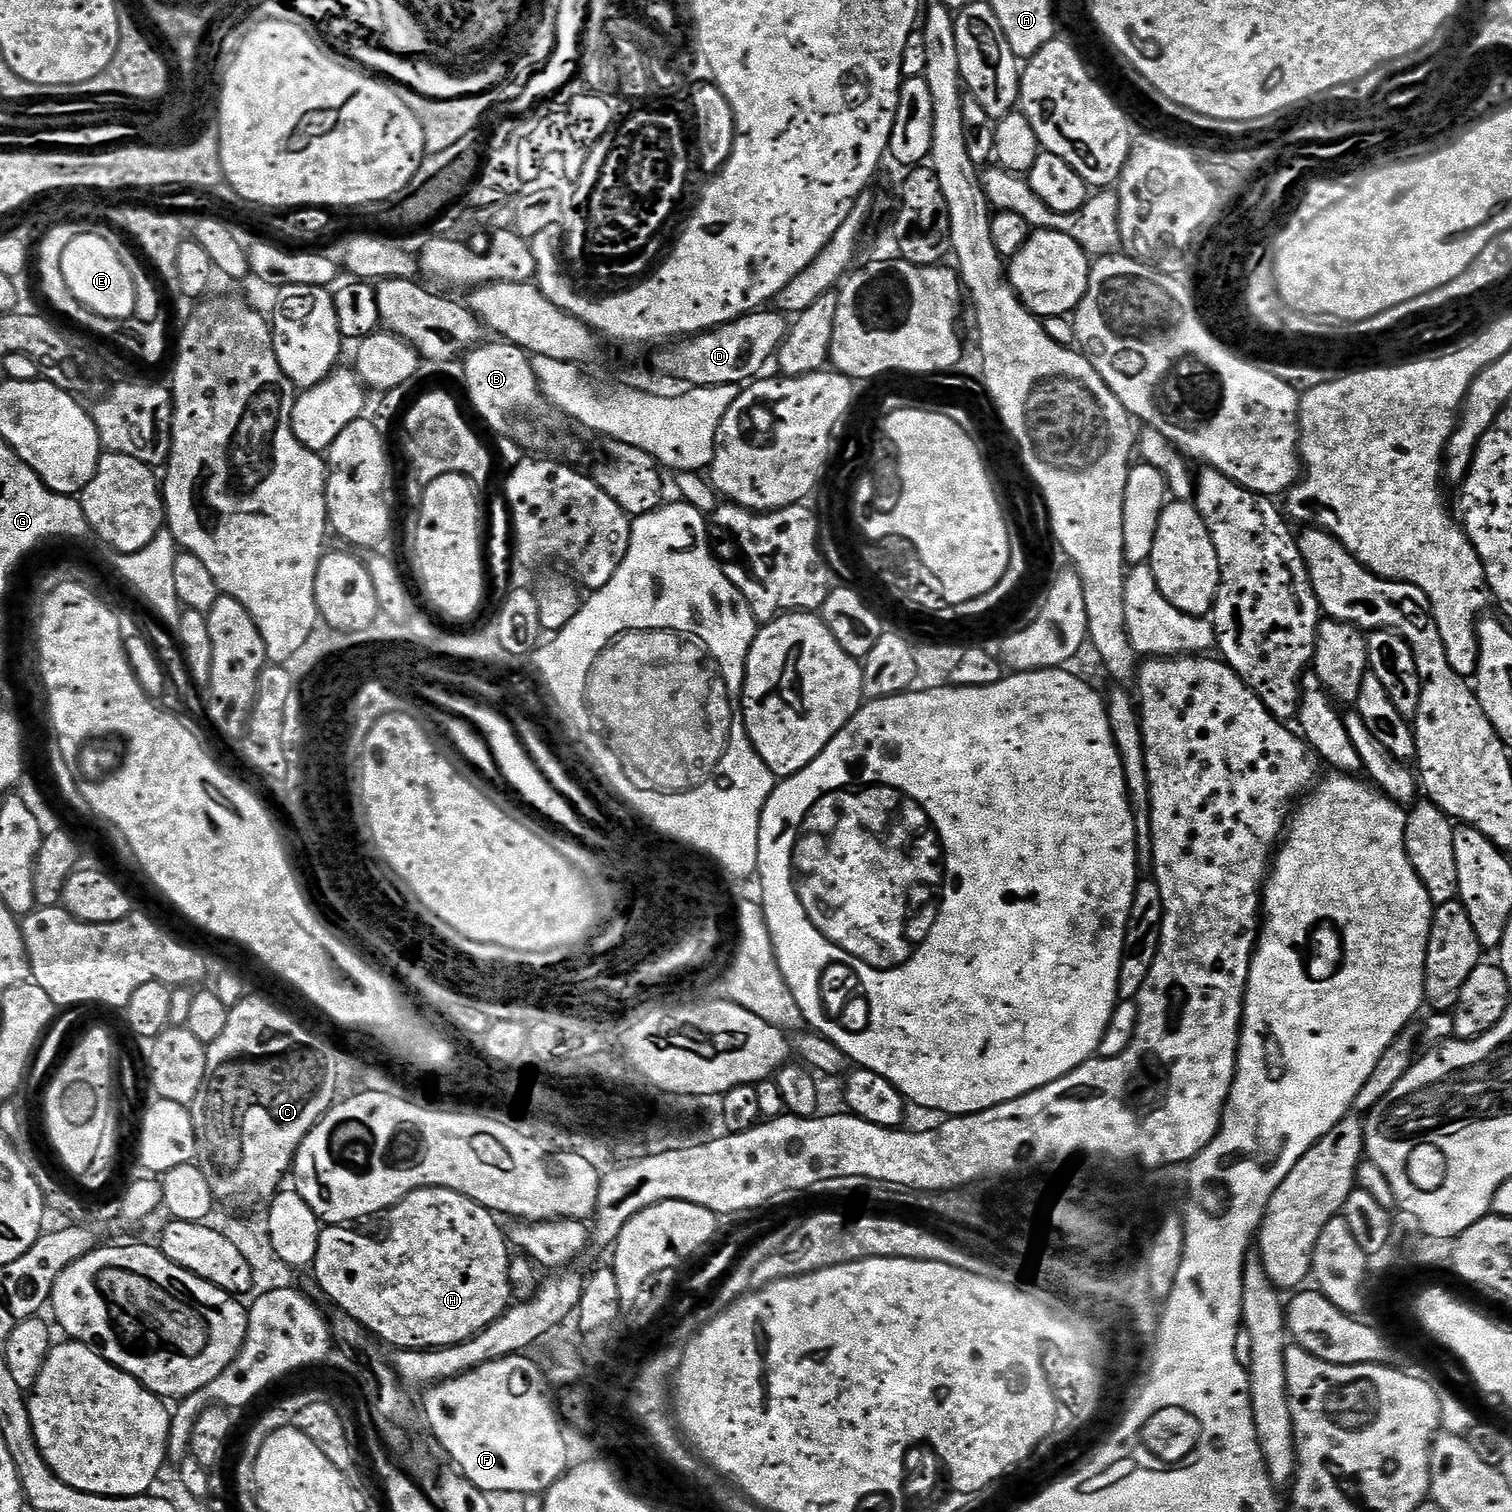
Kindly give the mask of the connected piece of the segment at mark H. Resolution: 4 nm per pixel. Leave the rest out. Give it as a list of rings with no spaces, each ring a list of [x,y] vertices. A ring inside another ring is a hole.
[[[419,1188],[406,1198],[399,1200],[387,1213],[388,1229],[384,1232],[384,1240],[375,1240],[372,1236],[367,1236],[364,1232],[355,1232],[352,1226],[324,1226],[320,1229],[318,1238],[318,1254],[314,1271],[316,1280],[320,1283],[320,1288],[337,1304],[336,1308],[345,1312],[350,1318],[356,1319],[362,1327],[366,1328],[377,1341],[385,1340],[388,1344],[393,1344],[393,1349],[423,1350],[425,1348],[445,1348],[451,1344],[461,1344],[472,1336],[477,1336],[486,1326],[490,1326],[505,1312],[512,1300],[511,1286],[508,1281],[508,1266],[510,1261],[510,1245],[506,1239],[505,1229],[500,1224],[493,1213],[489,1212],[478,1202],[458,1194],[454,1190],[445,1188]]]

